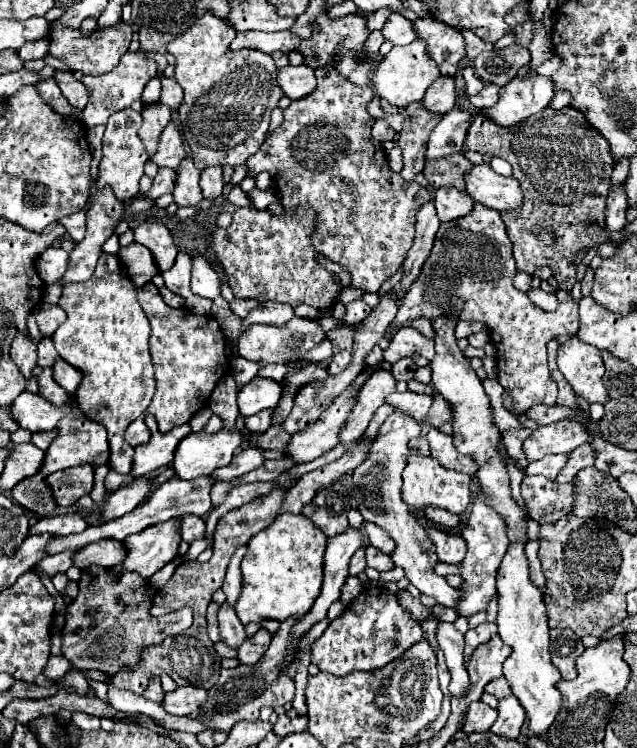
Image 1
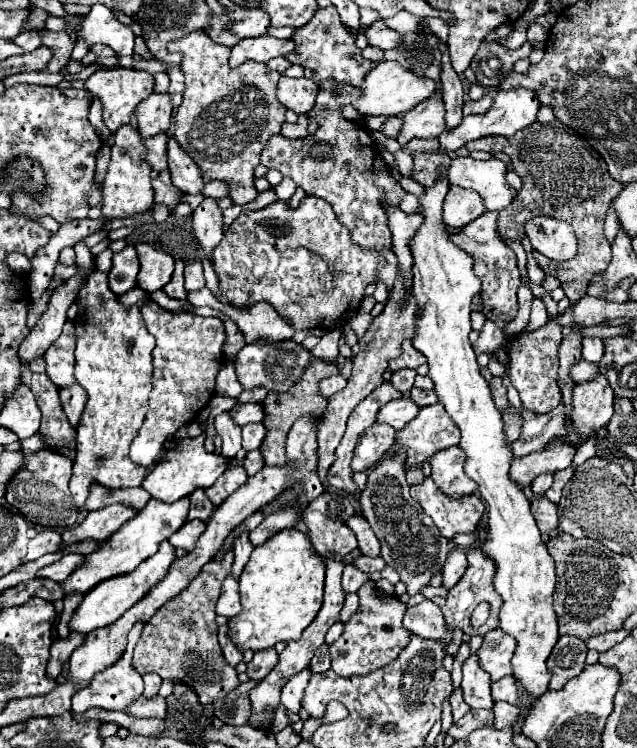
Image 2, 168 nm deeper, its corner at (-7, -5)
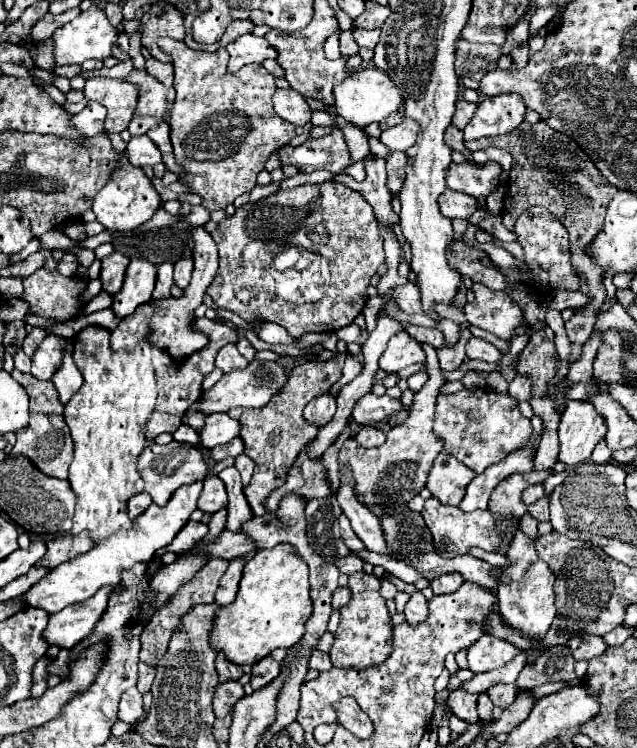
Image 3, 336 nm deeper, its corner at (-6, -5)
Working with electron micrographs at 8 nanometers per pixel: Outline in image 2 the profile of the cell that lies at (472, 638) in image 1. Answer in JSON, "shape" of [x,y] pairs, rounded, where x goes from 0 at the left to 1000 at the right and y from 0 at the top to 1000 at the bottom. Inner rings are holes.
{"shape":[[[738,876],[725,889],[725,929],[735,945],[741,948],[772,948],[776,937],[769,929],[769,905],[763,897],[754,894],[747,876]]]}

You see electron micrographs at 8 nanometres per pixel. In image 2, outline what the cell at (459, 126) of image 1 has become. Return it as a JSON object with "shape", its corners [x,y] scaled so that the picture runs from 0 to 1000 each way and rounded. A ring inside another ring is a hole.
{"shape":[[[801,119],[801,122],[782,122],[776,130],[772,143],[757,151],[757,154],[735,154],[728,156],[728,162],[710,172],[710,175],[697,175],[688,186],[691,186],[691,197],[700,202],[716,202],[725,194],[732,194],[735,189],[754,186],[754,183],[766,183],[766,180],[804,180],[816,172],[823,172],[826,167],[835,167],[841,162],[841,151],[848,146],[848,135],[841,130],[838,122],[832,119]]]}

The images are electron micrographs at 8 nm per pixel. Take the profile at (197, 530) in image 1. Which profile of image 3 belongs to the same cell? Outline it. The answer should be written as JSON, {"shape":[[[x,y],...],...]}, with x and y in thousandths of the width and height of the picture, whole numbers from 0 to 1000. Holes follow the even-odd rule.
{"shape":[[[297,697],[268,723],[268,729],[262,729],[259,734],[250,737],[250,742],[256,742],[259,737],[272,737],[272,739],[287,739],[287,734],[300,734],[300,729],[306,729],[306,723],[312,723],[312,718],[319,718],[319,713],[325,713],[325,702],[316,697]]]}

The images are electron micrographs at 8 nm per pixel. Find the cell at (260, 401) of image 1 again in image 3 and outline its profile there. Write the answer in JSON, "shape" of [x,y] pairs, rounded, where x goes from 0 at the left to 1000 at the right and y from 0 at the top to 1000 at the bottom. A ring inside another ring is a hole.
{"shape":[[[334,552],[322,560],[322,571],[316,576],[316,598],[334,600],[341,595],[353,595],[375,582],[378,571],[381,568],[356,552]]]}

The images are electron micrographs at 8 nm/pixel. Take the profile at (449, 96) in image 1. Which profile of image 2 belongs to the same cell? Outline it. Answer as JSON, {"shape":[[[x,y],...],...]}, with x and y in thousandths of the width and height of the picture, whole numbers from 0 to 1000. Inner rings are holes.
{"shape":[[[684,124],[678,130],[672,130],[669,135],[662,135],[659,140],[653,140],[650,146],[644,146],[634,154],[634,167],[622,183],[622,189],[637,197],[644,186],[675,186],[675,183],[688,183],[697,175],[697,135],[694,127]]]}

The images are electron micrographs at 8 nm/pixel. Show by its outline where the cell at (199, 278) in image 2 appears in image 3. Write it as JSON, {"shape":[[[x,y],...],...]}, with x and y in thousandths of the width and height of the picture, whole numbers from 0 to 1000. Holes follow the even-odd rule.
{"shape":[[[281,346],[275,352],[275,381],[290,386],[300,376],[300,365],[303,365],[303,346]]]}

